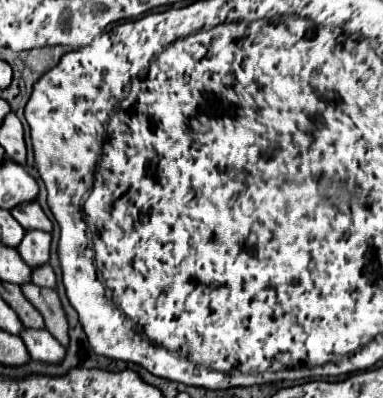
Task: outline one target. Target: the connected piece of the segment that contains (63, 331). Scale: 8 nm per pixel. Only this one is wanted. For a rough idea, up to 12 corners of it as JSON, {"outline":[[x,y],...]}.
{"outline":[[21,284],[47,330],[65,346],[69,326],[55,288]]}

